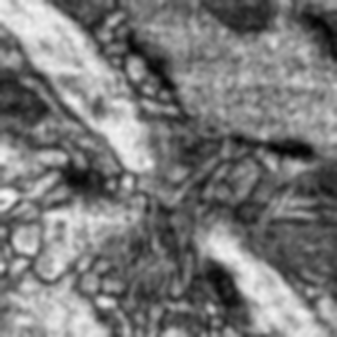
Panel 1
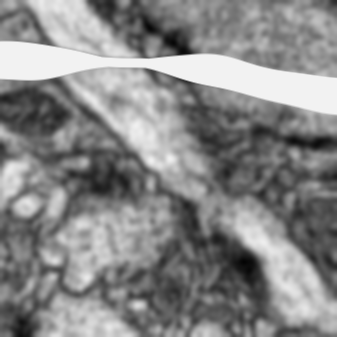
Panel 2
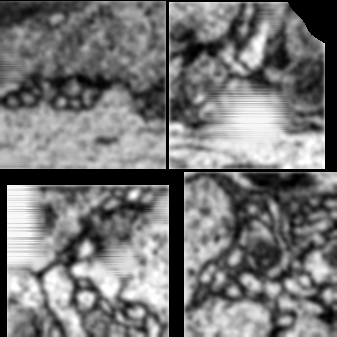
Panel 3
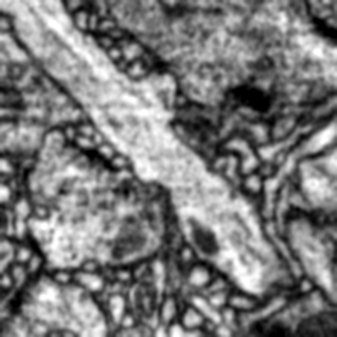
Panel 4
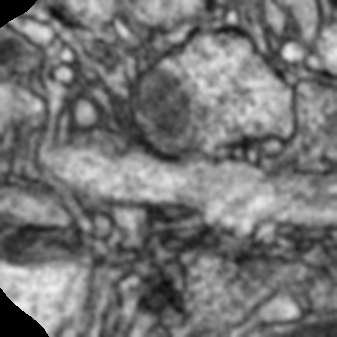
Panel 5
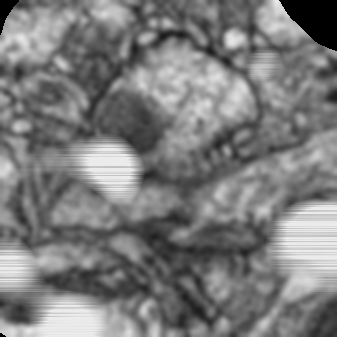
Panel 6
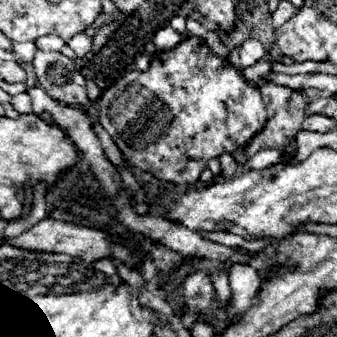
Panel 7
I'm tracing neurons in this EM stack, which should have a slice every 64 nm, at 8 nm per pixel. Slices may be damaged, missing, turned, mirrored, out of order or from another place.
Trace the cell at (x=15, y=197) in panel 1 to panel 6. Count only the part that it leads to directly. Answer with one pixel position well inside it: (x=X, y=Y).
(x=232, y=39)

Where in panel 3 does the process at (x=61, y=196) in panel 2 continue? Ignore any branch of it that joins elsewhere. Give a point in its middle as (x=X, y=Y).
(x=105, y=279)

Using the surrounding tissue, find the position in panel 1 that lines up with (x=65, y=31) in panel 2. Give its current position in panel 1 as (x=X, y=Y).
(x=49, y=54)

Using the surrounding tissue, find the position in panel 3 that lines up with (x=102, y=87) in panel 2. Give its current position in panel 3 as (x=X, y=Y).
(x=56, y=151)

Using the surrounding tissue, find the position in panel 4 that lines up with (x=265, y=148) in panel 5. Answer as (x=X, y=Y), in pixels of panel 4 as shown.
(x=81, y=134)

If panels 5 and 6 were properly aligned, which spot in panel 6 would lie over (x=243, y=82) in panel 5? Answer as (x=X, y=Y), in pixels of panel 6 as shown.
(x=196, y=81)

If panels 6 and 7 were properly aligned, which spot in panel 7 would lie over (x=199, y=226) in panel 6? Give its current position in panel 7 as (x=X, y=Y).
(x=189, y=230)

